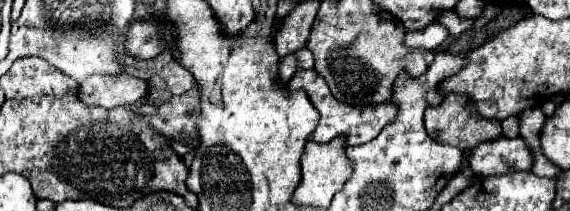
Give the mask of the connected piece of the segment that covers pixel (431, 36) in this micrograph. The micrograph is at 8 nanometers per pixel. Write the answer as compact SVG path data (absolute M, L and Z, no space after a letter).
M431 23L431 25L427 25L425 29L405 33L405 37L403 37L403 45L405 45L407 49L435 51L445 39L447 39L447 29L443 29L443 25L435 25L435 23Z

